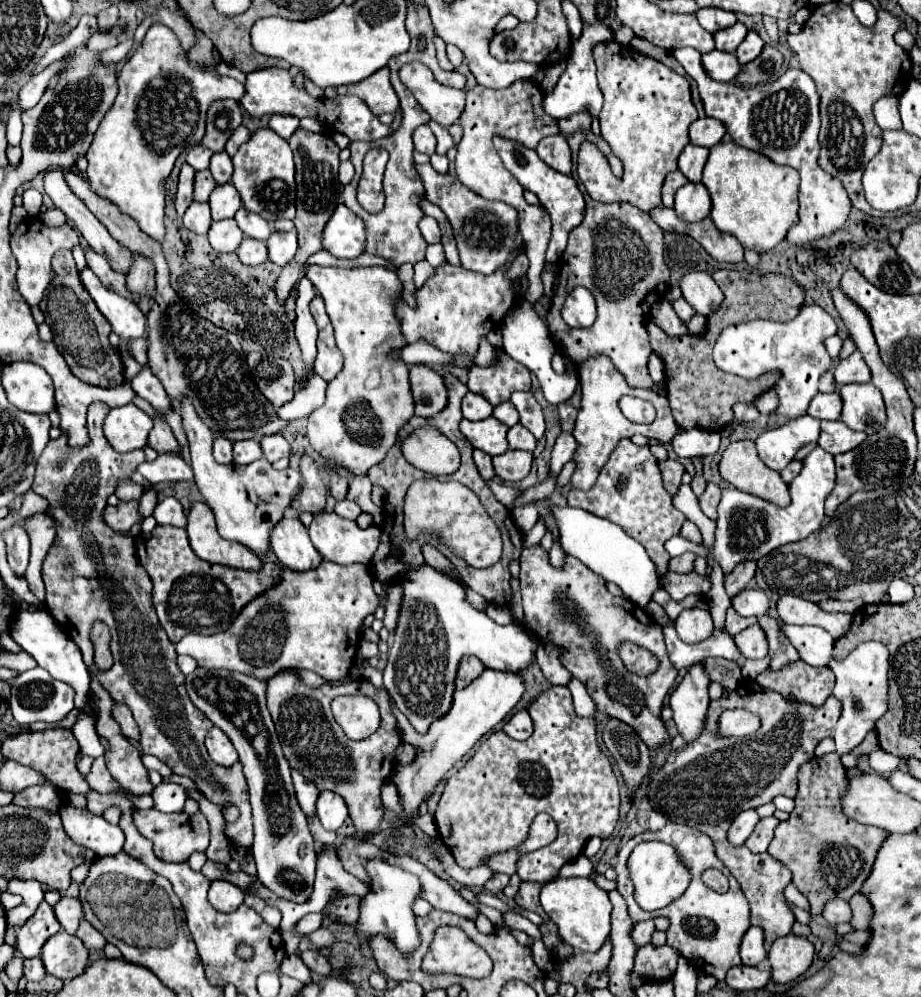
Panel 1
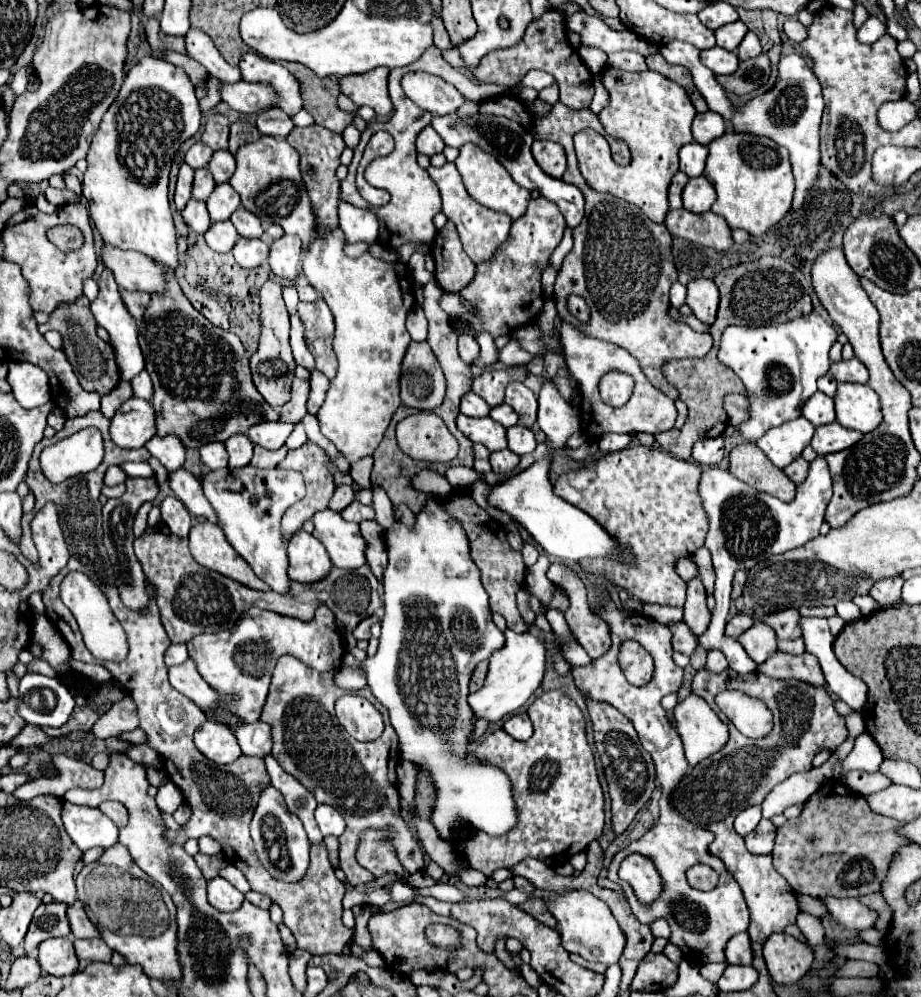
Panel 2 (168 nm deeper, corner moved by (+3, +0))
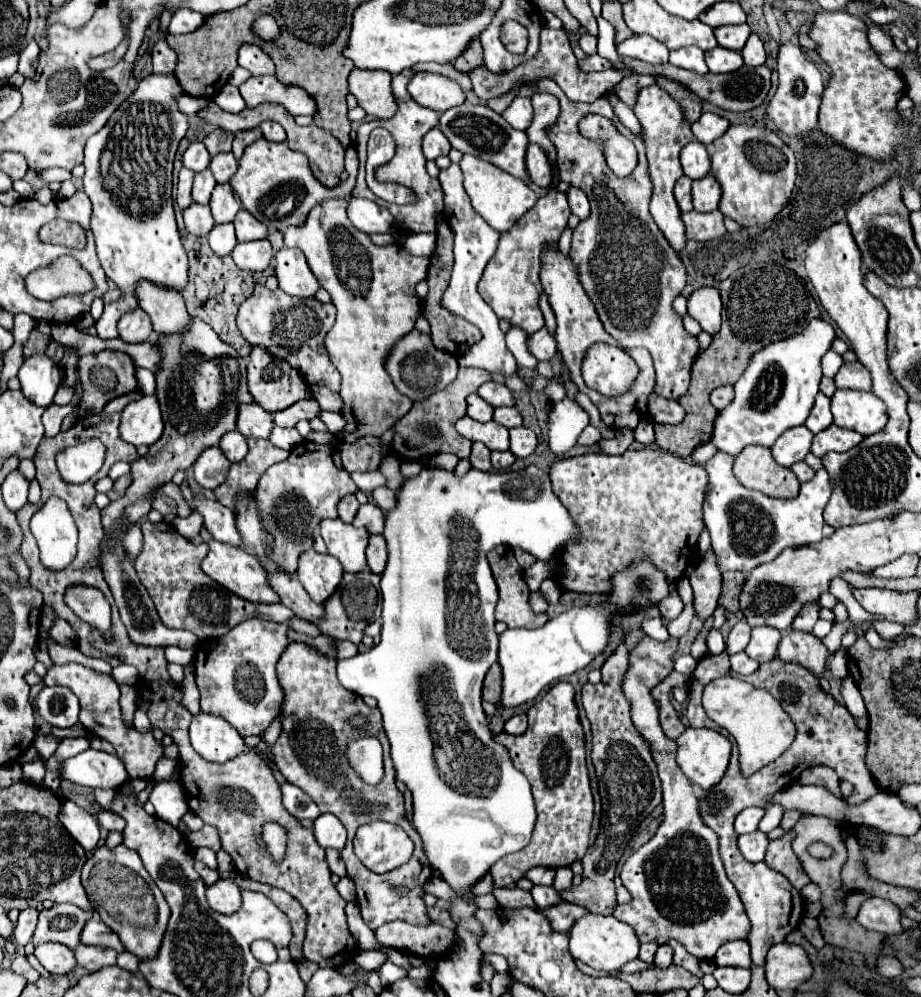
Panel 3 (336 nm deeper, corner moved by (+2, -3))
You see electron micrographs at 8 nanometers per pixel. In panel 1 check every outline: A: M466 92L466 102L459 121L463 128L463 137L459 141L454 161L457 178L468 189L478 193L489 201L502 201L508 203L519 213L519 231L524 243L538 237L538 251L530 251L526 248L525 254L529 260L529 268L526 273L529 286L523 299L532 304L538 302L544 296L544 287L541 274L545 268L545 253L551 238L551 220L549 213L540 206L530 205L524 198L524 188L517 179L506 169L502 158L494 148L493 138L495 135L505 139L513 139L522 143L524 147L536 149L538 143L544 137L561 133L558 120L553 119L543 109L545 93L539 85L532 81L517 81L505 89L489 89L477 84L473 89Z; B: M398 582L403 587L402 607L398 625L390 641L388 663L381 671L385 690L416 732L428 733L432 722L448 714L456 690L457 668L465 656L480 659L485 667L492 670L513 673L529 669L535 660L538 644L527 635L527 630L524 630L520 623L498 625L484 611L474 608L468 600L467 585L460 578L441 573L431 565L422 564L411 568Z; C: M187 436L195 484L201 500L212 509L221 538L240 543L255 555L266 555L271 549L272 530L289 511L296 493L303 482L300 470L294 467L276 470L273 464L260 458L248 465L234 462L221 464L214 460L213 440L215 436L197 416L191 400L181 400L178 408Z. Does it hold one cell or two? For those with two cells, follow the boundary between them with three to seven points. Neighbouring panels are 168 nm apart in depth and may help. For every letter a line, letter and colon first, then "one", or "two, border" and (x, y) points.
A: one
B: one
C: one

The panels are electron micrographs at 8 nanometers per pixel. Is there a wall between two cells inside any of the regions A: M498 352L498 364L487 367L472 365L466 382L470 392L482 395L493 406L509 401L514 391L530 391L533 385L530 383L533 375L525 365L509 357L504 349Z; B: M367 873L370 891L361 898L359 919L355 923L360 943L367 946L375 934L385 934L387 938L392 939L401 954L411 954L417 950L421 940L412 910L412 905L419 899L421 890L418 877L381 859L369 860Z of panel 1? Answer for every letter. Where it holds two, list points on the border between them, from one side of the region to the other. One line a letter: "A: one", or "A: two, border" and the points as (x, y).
A: one
B: one

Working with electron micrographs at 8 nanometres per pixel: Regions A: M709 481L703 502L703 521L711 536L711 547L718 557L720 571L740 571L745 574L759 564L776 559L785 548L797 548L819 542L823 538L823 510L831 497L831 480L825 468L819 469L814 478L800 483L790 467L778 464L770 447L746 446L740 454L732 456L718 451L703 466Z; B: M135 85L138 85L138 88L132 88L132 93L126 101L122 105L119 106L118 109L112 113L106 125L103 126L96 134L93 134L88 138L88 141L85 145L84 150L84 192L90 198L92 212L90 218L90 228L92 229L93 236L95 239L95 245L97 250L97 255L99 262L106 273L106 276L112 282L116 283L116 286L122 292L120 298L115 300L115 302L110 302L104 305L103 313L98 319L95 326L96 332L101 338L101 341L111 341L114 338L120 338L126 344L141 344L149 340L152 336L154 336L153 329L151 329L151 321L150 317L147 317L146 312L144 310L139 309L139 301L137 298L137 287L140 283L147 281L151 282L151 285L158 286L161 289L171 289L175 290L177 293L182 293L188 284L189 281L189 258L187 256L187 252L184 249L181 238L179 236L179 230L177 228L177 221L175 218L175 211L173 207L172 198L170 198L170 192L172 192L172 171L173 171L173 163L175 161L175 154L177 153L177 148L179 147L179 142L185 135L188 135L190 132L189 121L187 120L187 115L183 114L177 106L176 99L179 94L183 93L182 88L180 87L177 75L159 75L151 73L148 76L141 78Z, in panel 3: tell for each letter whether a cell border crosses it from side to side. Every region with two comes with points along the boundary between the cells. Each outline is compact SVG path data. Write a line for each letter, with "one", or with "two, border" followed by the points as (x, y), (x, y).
A: two, border (735, 457), (733, 475), (746, 487), (774, 497), (791, 498), (797, 494), (801, 483)
B: two, border (138, 309), (126, 312), (118, 320), (116, 324), (118, 337)

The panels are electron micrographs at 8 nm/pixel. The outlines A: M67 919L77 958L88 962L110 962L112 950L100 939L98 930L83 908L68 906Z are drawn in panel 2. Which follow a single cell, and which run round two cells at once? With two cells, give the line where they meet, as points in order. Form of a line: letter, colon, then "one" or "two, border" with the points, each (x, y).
A: two, border (72, 937), (86, 938), (99, 937)

